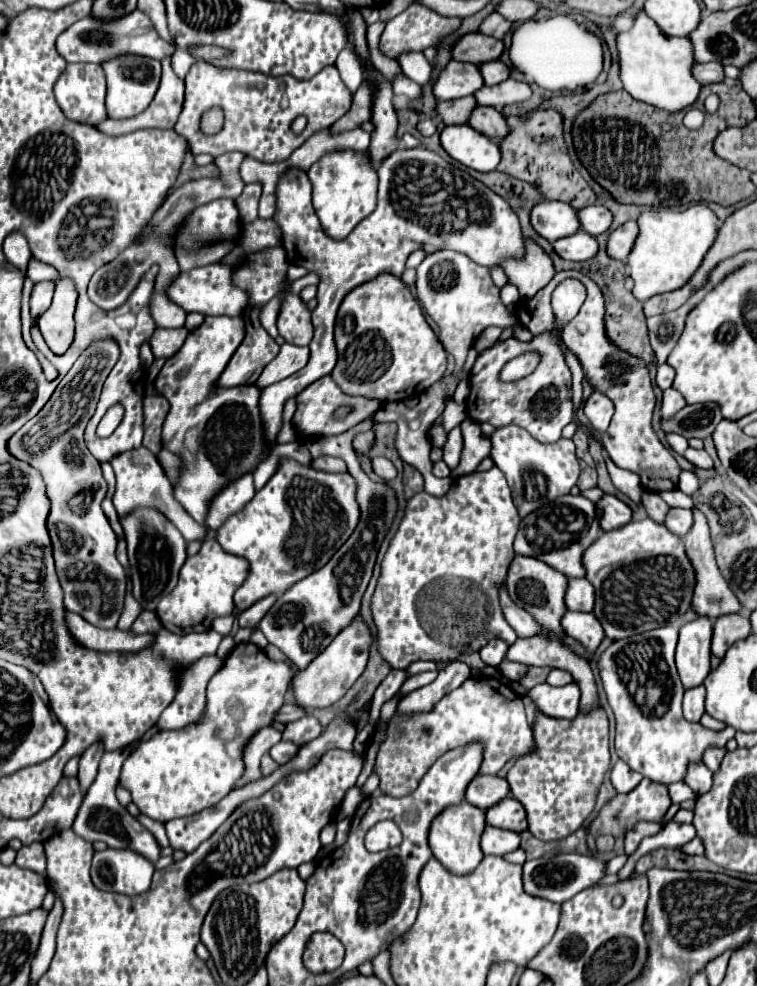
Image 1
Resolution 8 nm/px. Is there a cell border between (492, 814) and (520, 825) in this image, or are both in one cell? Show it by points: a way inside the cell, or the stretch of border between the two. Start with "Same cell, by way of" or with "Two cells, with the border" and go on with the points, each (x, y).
Same cell, by way of (508, 818)

